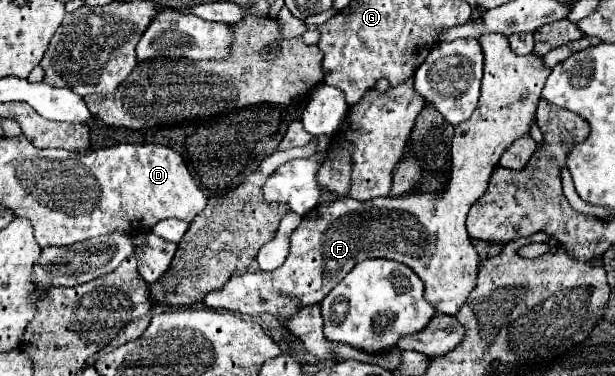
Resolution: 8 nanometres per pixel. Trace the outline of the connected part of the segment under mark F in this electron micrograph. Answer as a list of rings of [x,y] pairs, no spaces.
[[[492,33],[478,37],[482,49],[484,49],[484,77],[482,77],[482,95],[476,111],[470,119],[454,127],[454,139],[452,139],[452,167],[450,177],[440,191],[440,195],[432,193],[412,193],[406,197],[376,197],[368,201],[356,201],[356,199],[338,199],[326,207],[318,205],[308,215],[302,217],[302,223],[294,229],[290,235],[290,255],[286,261],[274,269],[274,271],[256,271],[256,273],[242,273],[228,279],[228,283],[206,295],[204,303],[212,311],[232,311],[240,315],[272,315],[278,319],[280,327],[286,325],[286,321],[300,309],[312,307],[320,303],[352,269],[356,263],[366,259],[392,259],[398,263],[408,265],[426,287],[426,299],[436,307],[436,311],[446,315],[456,315],[464,301],[468,299],[470,291],[476,285],[478,265],[480,257],[470,243],[468,231],[466,231],[466,217],[470,207],[484,195],[488,187],[488,179],[492,171],[496,169],[502,153],[520,137],[530,135],[530,125],[536,119],[536,107],[542,95],[544,81],[550,75],[550,69],[544,67],[542,57],[538,55],[526,55],[518,57],[508,43],[508,37]]]

